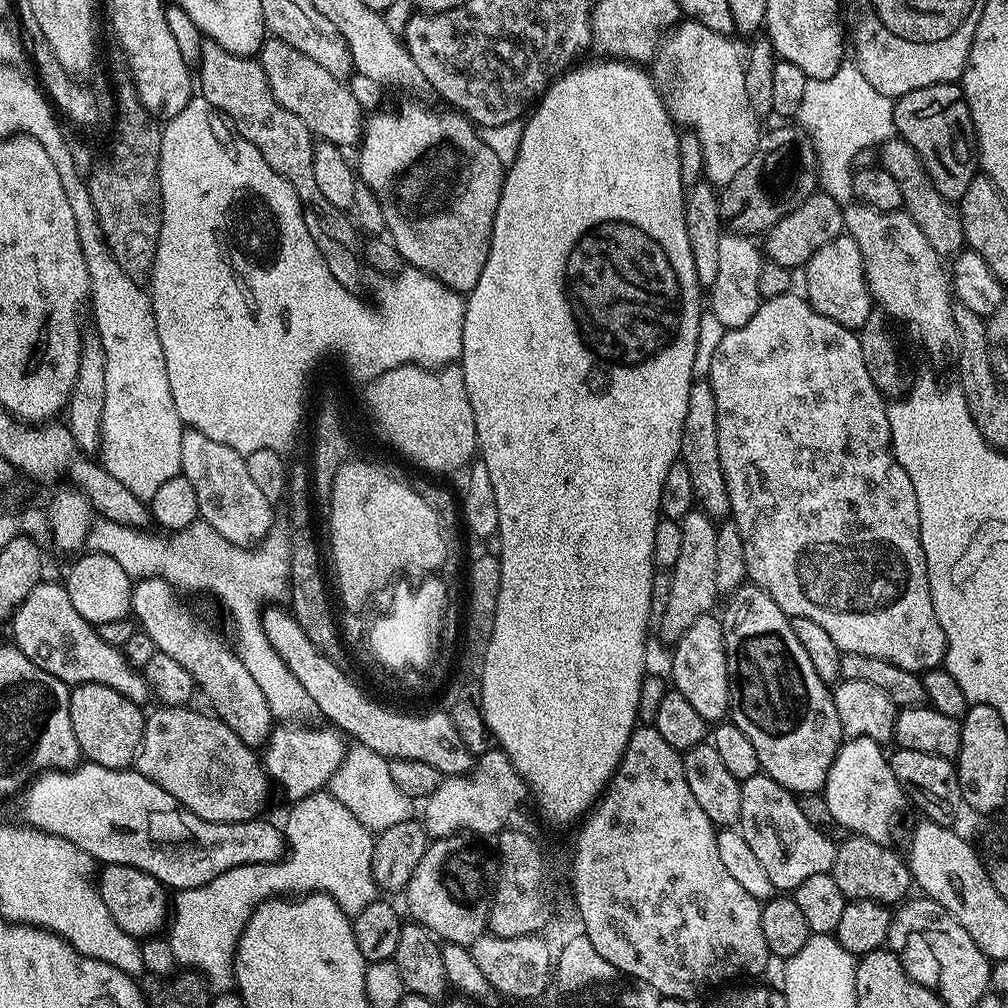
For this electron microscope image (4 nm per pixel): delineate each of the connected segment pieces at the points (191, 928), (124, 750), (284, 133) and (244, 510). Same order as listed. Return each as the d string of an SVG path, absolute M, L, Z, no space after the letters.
M324 790L313 792L310 796L303 796L291 807L288 812L288 828L286 827L286 844L290 851L283 859L274 861L272 864L238 865L236 868L226 869L225 872L221 872L196 888L185 888L175 893L176 913L173 916L171 913L170 916L170 928L172 924L170 939L172 950L181 965L199 970L209 981L220 980L227 972L229 975L234 968L236 944L240 941L240 935L244 933L244 927L257 908L273 899L271 896L288 898L291 897L288 896L291 892L325 892L328 898L335 901L348 914L360 912L367 904L377 899L377 881L369 871L374 856L373 833L362 827Z
M105 684L75 685L68 693L68 701L70 722L81 753L98 766L127 769L140 751L140 739L144 733L146 716L141 705Z
M208 42L203 45L198 68L199 95L217 112L227 117L231 127L237 133L241 132L239 135L262 159L294 186L315 185L316 168L312 165L313 137L304 121L287 112L274 98L259 59L239 56L214 42Z
M189 427L181 434L180 471L190 482L190 486L194 486L194 494L198 494L200 516L223 529L228 536L237 539L246 538L246 536L259 535L267 527L268 510L265 505L270 501L269 497L264 495L265 489L252 477L248 461L241 453L228 448L225 444L219 444L213 436Z

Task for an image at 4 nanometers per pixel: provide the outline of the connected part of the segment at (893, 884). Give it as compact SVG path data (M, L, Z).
M852 834L847 838L849 840L839 841L836 860L830 871L841 894L853 901L875 900L877 904L885 906L903 901L909 895L908 887L911 889L914 884L912 870L908 867L905 857L901 853L899 856L898 853L891 852L891 847L868 840L865 836Z

